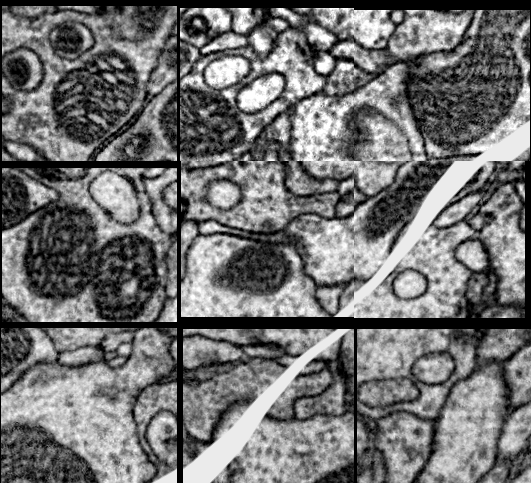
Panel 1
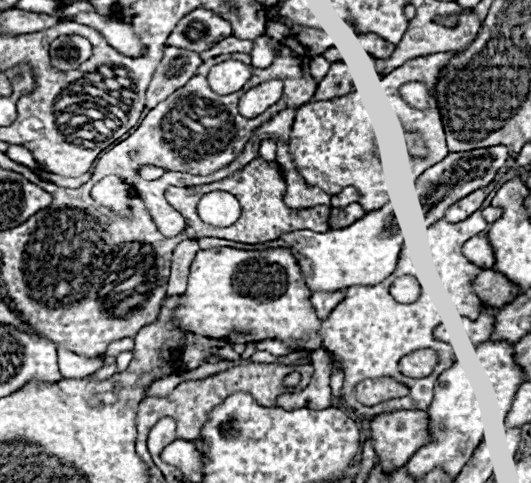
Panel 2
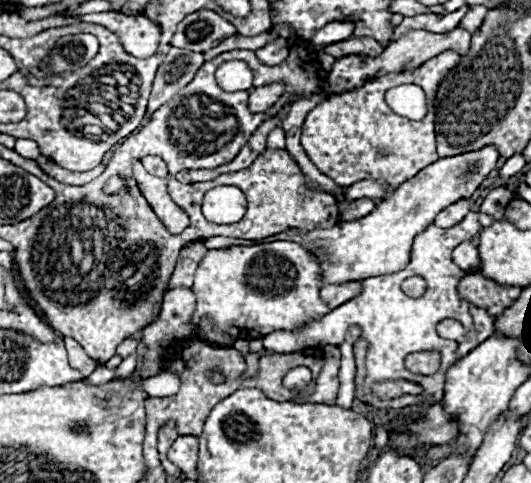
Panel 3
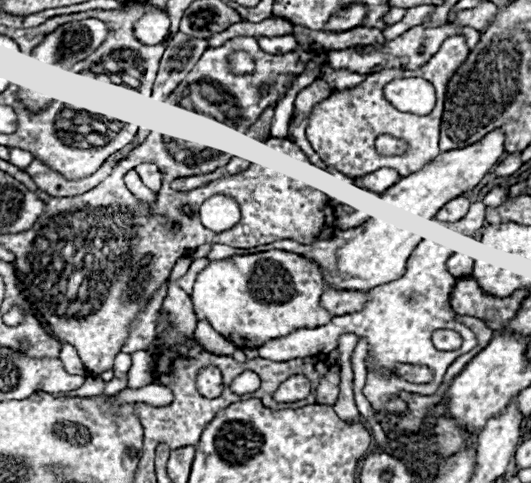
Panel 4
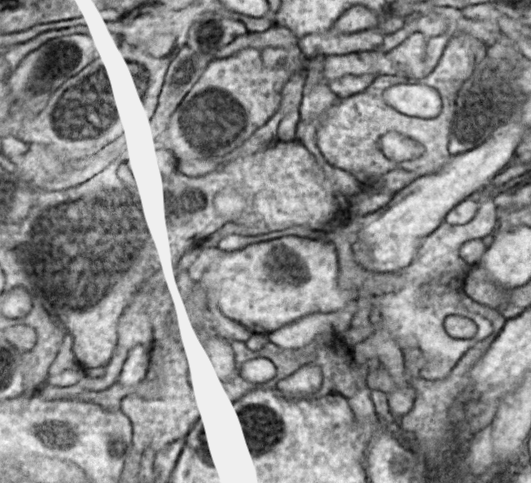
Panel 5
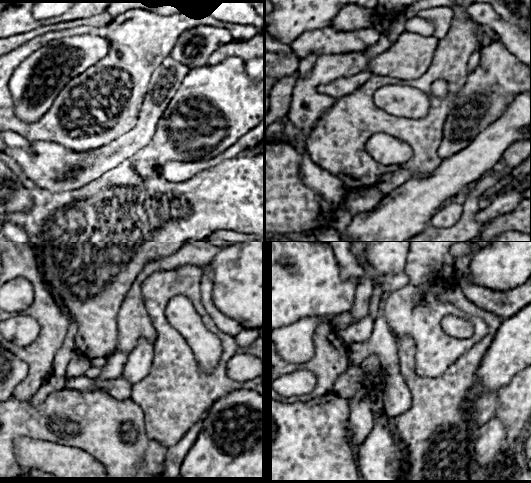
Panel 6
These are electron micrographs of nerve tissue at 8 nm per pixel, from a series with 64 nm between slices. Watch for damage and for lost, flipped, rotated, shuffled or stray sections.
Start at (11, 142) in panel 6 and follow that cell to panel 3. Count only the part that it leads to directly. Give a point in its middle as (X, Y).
(29, 150)

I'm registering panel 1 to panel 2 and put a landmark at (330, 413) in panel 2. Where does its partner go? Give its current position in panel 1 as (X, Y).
(346, 418)

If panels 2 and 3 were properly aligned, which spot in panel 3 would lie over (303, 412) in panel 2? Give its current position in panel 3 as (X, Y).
(311, 408)

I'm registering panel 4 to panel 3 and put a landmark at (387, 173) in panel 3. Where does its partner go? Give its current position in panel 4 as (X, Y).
(389, 167)

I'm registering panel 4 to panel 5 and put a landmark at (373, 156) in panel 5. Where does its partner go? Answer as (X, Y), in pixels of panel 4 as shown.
(364, 154)

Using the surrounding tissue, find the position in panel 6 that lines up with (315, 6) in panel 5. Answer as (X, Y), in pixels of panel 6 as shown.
(308, 7)

